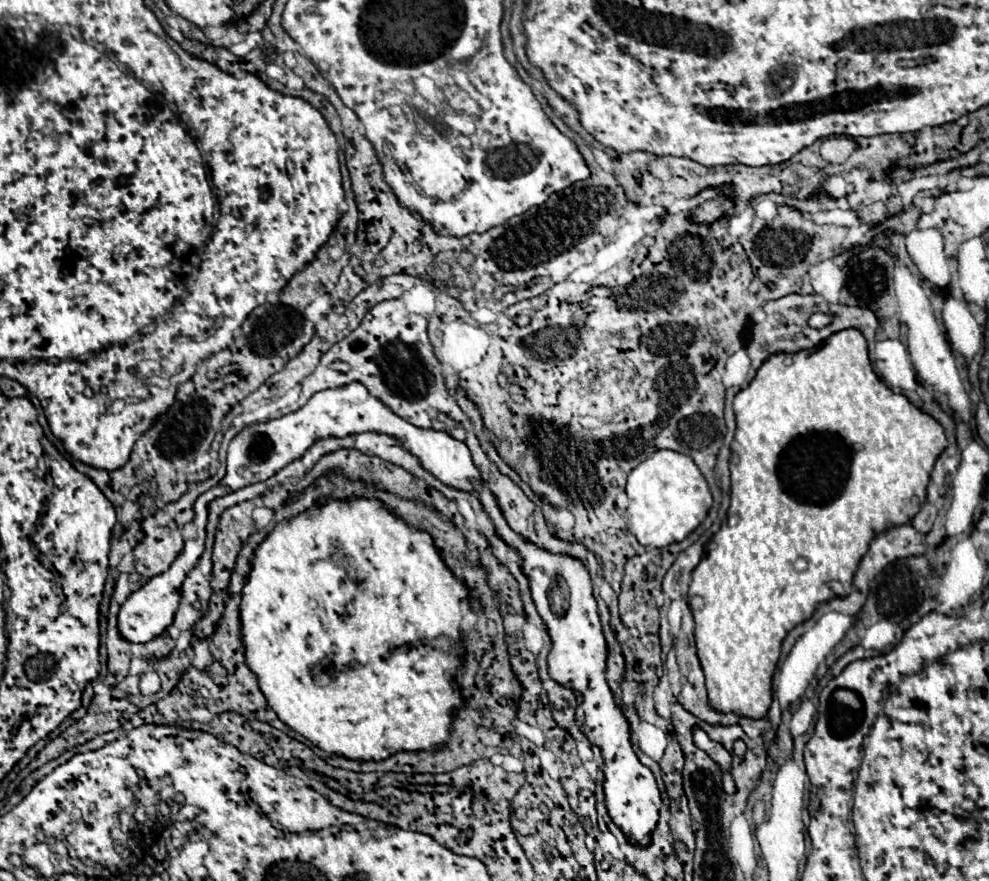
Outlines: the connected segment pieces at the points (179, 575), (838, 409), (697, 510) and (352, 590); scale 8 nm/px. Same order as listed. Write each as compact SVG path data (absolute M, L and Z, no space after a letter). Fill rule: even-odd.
M211 488L209 492L201 494L197 500L195 500L195 506L193 506L193 512L195 512L195 518L193 518L193 524L197 528L197 538L195 540L187 540L183 550L179 552L179 556L175 558L175 562L169 566L167 572L163 574L157 574L153 576L143 588L139 588L137 592L133 592L119 608L119 616L117 616L117 626L119 626L119 632L125 640L129 642L149 642L153 640L155 636L159 636L161 632L165 632L165 628L173 622L173 616L175 616L175 610L179 606L179 590L181 590L181 582L183 578L191 572L191 568L195 566L195 562L199 560L201 552L203 552L203 544L205 544L205 524L207 524L207 504L217 498L221 494L219 488Z
M857 328L835 332L821 346L799 350L793 356L785 352L771 354L761 364L751 384L745 390L737 392L733 400L733 410L737 418L737 430L731 442L731 458L729 458L731 506L719 532L707 543L706 553L709 553L709 556L705 554L703 560L693 570L689 596L699 594L705 600L705 608L693 610L693 618L695 618L697 656L701 660L701 668L707 680L707 694L709 694L711 706L719 712L737 712L739 716L747 716L747 718L763 718L771 706L771 698L773 698L771 678L779 660L783 638L787 636L791 628L811 618L815 604L825 602L835 596L833 590L825 586L829 580L839 580L845 586L845 592L847 594L851 592L851 580L857 570L857 564L861 556L867 552L869 542L873 540L873 536L877 536L877 532L883 532L885 528L893 528L893 524L905 524L909 518L913 518L919 512L927 496L927 484L929 484L933 464L937 456L947 448L947 438L945 438L943 426L933 416L919 410L903 394L891 392L875 376L871 360L869 360L869 352L867 352L867 340Z
M657 450L633 468L627 478L627 496L629 528L643 546L651 548L681 542L705 520L707 510L711 508L711 492L697 464L675 450Z
M327 498L325 502L317 502L309 510L275 524L275 528L253 552L251 570L247 574L241 596L241 642L245 648L247 666L257 676L259 688L269 708L275 710L279 720L291 730L299 732L301 736L311 740L311 744L329 754L359 762L381 762L397 752L437 752L449 742L455 722L455 710L465 704L461 688L449 674L455 674L459 668L457 646L463 640L461 620L467 612L471 612L471 588L463 578L455 576L453 570L447 568L441 558L441 550L435 546L435 540L429 532L409 526L377 498ZM441 638L449 638L455 648L451 652L443 652L441 646L435 644L441 642Z

